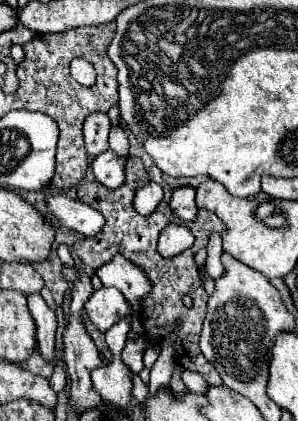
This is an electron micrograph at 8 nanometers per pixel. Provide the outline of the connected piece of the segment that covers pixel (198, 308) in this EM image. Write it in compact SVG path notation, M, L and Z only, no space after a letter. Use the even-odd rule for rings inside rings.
M128 156L128 160L126 160L126 180L118 190L104 188L96 182L80 184L78 186L78 200L86 202L94 210L100 210L106 218L106 226L102 228L100 234L96 234L92 238L84 238L82 242L76 242L72 252L80 258L80 262L84 266L94 268L94 270L98 266L102 266L104 262L112 260L116 254L124 254L128 260L138 264L148 274L150 282L152 282L152 292L142 300L142 314L140 316L142 316L142 324L144 324L144 336L150 342L160 342L172 332L172 328L176 324L176 318L180 318L180 334L178 334L178 340L176 340L176 346L174 346L176 348L176 360L184 368L200 372L212 386L220 386L222 380L220 380L218 372L214 370L214 366L210 366L210 362L206 362L206 358L202 356L200 346L198 346L202 322L204 322L204 316L206 316L208 294L204 292L204 288L200 284L198 266L194 262L194 252L206 248L208 238L210 238L212 232L224 234L226 226L222 226L222 220L218 216L214 216L214 212L210 212L210 210L202 210L194 222L184 222L178 216L174 216L174 212L170 210L170 206L166 202L160 202L158 208L150 216L136 214L136 210L132 206L134 192L136 192L136 188L140 188L148 182L150 182L150 178L148 178L148 172L144 170L142 160L134 158L134 156ZM170 222L178 222L178 224L190 228L190 232L196 236L196 242L190 250L184 250L174 258L164 258L164 256L158 254L156 242L158 242L160 230L166 228ZM188 292L190 292L192 302L194 302L192 308L184 308L184 304L182 304L182 296L188 294Z

